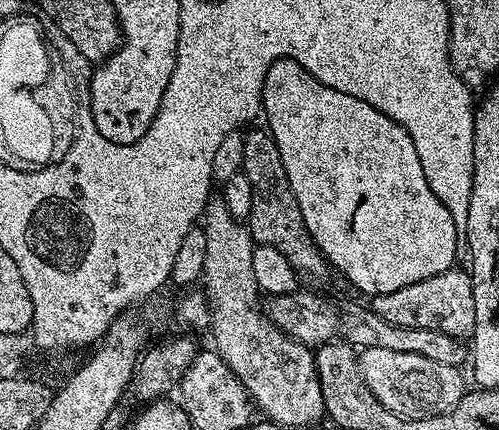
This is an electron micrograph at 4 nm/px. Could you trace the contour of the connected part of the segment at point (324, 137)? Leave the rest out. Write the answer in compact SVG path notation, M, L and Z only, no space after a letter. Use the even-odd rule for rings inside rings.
M291 59L277 60L270 66L265 75L263 90L261 91L261 107L263 120L267 125L267 131L273 137L275 146L279 146L279 154L283 158L283 170L287 170L287 182L291 182L291 190L295 194L295 202L299 202L299 210L303 214L303 222L311 234L311 238L317 243L317 249L334 269L337 268L358 288L366 292L369 298L391 294L395 290L403 290L403 286L411 286L415 282L423 282L423 278L431 278L435 274L443 274L454 267L457 256L457 243L459 237L455 230L455 222L447 206L435 198L431 186L427 186L427 178L423 178L423 166L419 163L419 154L415 154L415 142L399 122L387 118L375 106L363 102L359 98L351 98L351 94L343 94L339 90L331 90L331 86L323 86L308 70L299 62Z

